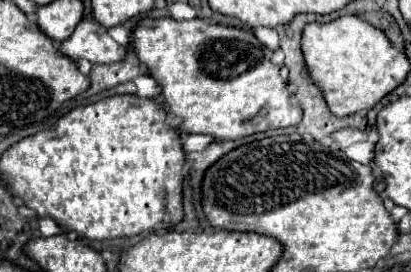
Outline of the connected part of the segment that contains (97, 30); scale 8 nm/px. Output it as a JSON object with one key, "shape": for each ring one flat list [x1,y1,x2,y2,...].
{"shape":[[83,20,73,36,61,42,59,48,71,60,89,60,91,64,113,64,127,56,127,48,119,46,107,32,105,26,97,24,95,20]]}

